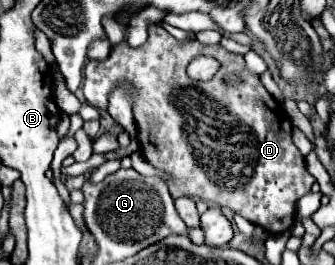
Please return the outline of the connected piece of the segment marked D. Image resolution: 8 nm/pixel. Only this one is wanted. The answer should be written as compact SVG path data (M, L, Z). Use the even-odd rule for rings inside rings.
M150 25L148 41L144 45L134 49L130 45L118 43L112 45L108 59L86 61L82 81L86 101L92 107L106 107L108 93L118 81L130 81L136 87L134 123L138 127L142 157L152 167L168 173L168 187L174 199L188 195L218 203L220 207L232 209L234 213L242 215L254 225L264 227L270 233L282 233L294 225L296 201L310 193L310 187L316 183L316 179L306 171L304 159L292 143L292 125L284 113L284 107L264 89L260 77L246 69L242 55L230 53L222 45L204 45L196 39L178 41L164 29ZM200 55L212 55L220 61L220 69L210 81L192 81L186 73L188 63ZM228 73L238 73L242 77L242 85L238 89L228 89L224 85L224 77Z

